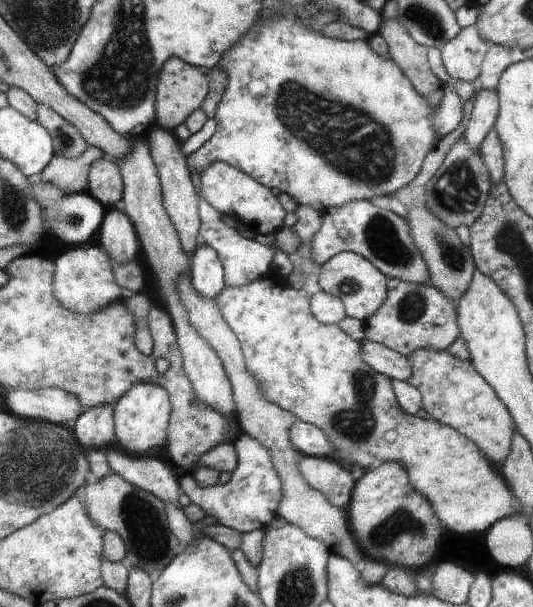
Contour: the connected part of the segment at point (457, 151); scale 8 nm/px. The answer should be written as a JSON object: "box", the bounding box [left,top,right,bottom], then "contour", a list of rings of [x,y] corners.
{"box":[425,138,489,229],"contour":[[[463,138],[455,141],[449,155],[425,185],[425,206],[439,220],[457,229],[461,224],[471,227],[484,212],[489,196],[489,169],[479,150],[474,151]]]}

